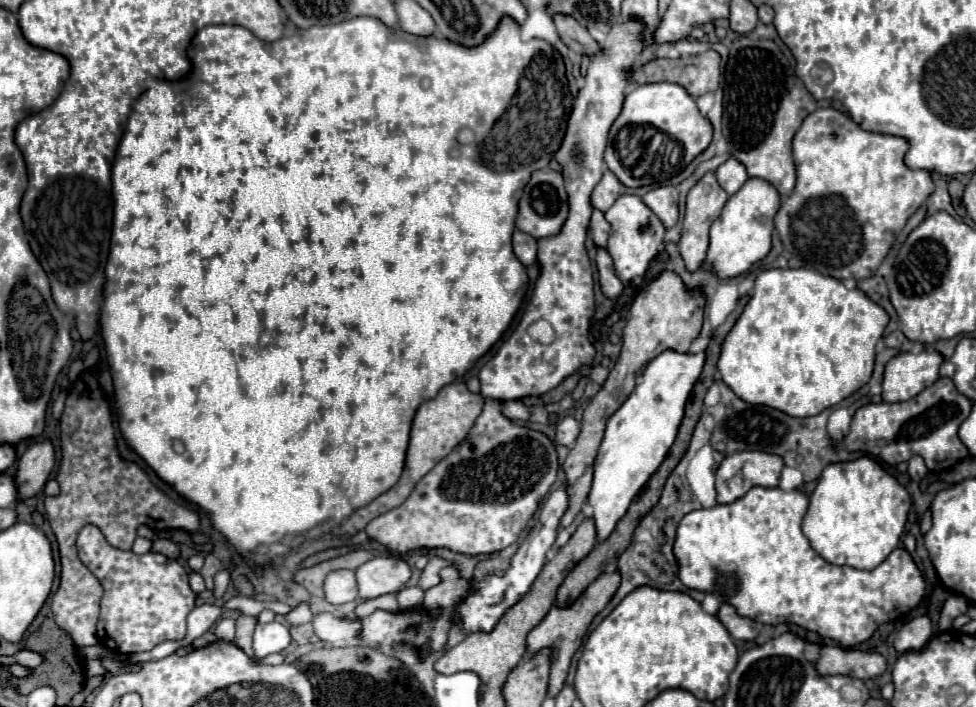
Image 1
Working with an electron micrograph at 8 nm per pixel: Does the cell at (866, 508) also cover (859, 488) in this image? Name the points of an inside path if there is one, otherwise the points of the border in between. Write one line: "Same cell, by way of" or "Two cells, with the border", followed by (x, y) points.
Same cell, by way of (865, 507)

